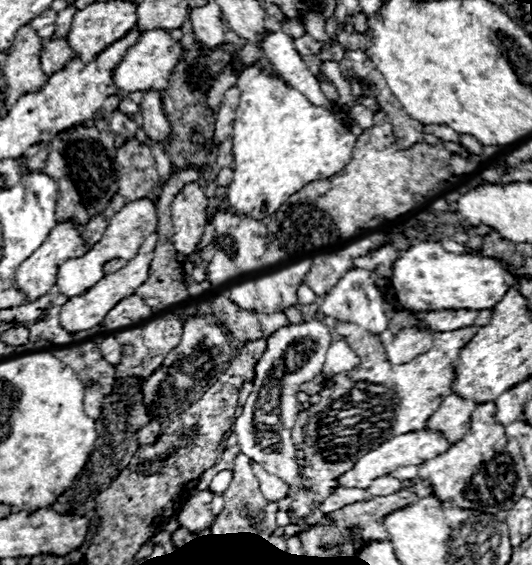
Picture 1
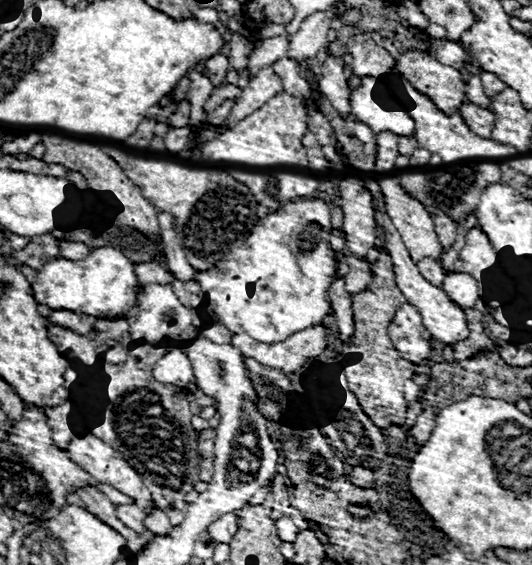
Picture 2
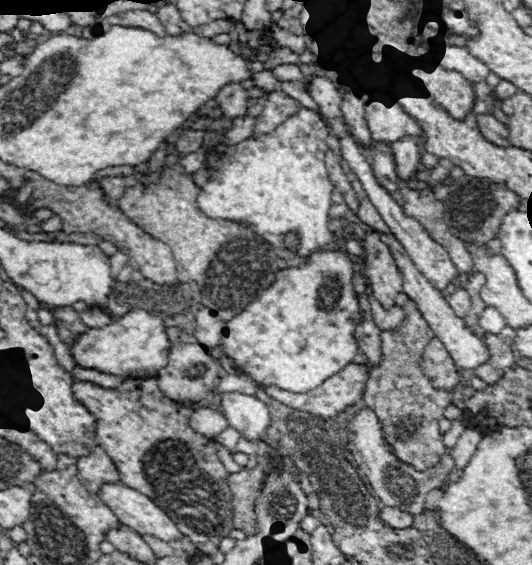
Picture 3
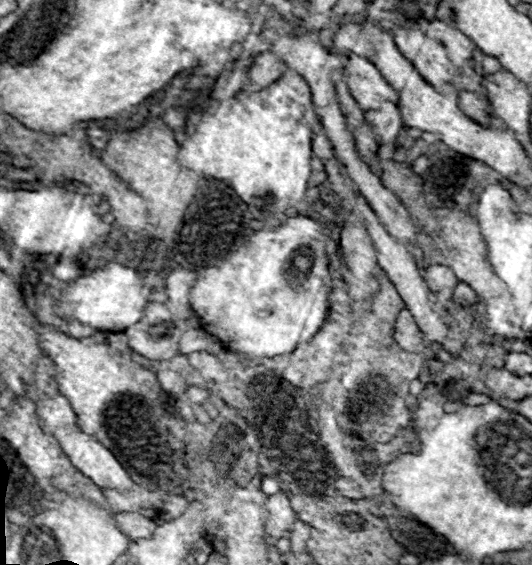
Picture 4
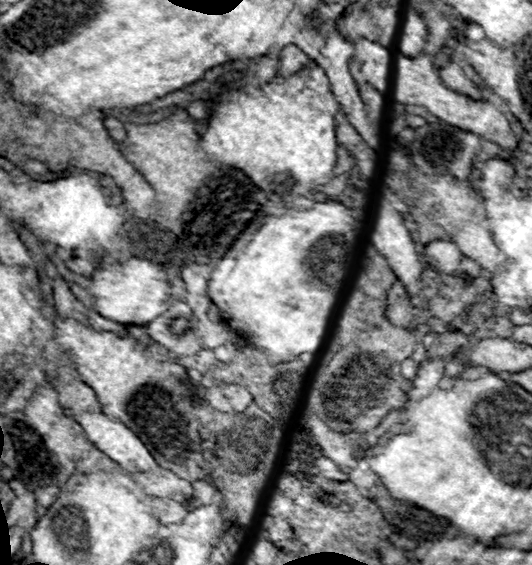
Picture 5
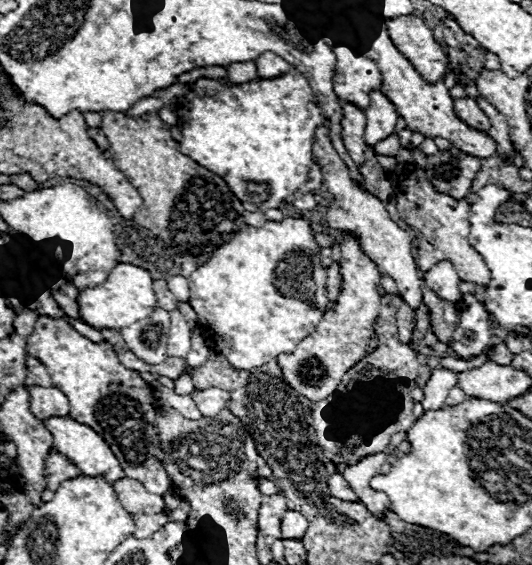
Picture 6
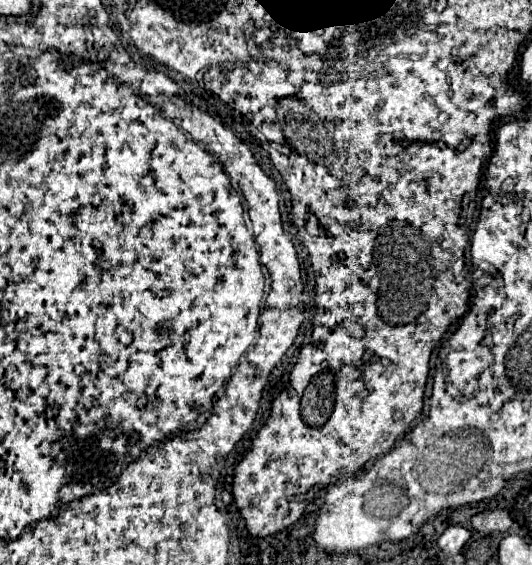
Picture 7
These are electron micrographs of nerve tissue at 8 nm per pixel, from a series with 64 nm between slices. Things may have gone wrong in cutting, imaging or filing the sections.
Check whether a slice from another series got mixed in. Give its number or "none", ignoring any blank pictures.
7

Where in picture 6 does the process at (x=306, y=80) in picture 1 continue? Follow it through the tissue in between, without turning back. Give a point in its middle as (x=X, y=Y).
(x=270, y=64)

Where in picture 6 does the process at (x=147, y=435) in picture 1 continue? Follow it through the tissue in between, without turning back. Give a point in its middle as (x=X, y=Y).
(x=339, y=488)

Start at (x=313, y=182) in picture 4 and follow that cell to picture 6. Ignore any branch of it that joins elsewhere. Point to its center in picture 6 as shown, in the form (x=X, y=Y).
(x=315, y=180)

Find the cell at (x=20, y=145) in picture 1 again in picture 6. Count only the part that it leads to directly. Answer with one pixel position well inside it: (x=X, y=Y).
(x=428, y=108)

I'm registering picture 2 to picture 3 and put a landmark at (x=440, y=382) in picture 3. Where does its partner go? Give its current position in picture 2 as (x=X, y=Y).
(x=408, y=348)

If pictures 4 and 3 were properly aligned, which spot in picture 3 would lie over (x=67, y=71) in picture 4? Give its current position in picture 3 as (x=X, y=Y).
(x=82, y=120)

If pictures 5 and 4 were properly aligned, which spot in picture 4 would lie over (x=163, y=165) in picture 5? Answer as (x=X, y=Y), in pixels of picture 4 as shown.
(x=148, y=172)

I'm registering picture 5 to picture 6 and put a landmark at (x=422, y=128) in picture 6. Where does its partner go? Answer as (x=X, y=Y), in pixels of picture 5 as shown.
(x=404, y=101)

